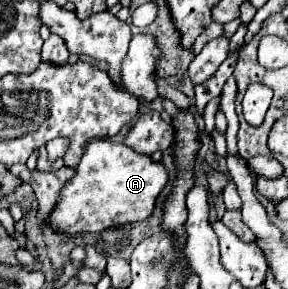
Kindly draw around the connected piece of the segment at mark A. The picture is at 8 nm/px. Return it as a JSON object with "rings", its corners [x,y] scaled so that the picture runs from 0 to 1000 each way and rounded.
{"rings":[[[319,491],[264,574],[264,609],[222,644],[208,706],[174,747],[174,775],[229,810],[271,810],[354,803],[389,775],[507,761],[576,637],[583,588],[563,561],[535,561],[521,540],[479,533],[438,498]]]}

